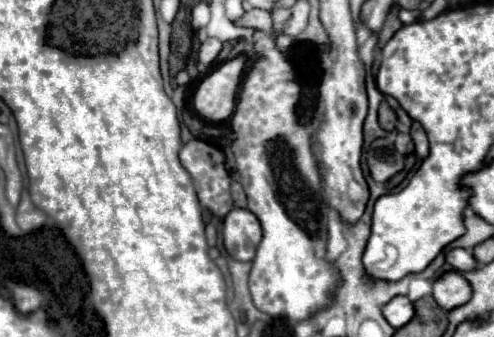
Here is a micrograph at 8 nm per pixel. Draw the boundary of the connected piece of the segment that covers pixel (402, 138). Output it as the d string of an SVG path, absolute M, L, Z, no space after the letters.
M396 134L396 150L400 154L412 154L414 152L414 142L410 138L410 134Z

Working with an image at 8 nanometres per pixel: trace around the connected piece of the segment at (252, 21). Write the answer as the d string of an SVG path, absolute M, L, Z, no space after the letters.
M250 10L250 12L244 12L244 16L240 18L244 22L244 26L254 26L254 28L260 28L260 30L270 30L272 26L272 18L268 12L264 10Z

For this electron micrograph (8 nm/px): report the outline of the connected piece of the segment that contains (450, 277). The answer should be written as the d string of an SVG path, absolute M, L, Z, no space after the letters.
M450 270L434 282L432 296L436 298L440 308L452 310L452 308L466 304L472 298L472 286L468 284L468 280L460 272Z

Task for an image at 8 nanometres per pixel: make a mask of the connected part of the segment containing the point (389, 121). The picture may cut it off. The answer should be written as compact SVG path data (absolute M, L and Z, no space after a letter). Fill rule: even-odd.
M386 102L380 104L380 110L378 110L378 122L380 122L380 126L382 126L386 132L392 132L392 130L394 130L396 116L394 116L392 108L390 108Z

